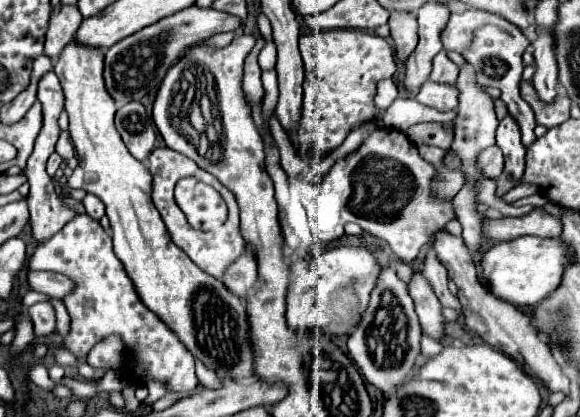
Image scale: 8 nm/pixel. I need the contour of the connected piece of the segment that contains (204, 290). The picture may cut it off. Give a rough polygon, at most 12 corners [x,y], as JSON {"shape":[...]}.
{"shape":[[102,49],[54,73],[140,301],[220,379],[254,377],[246,299],[170,241],[114,127]]}

